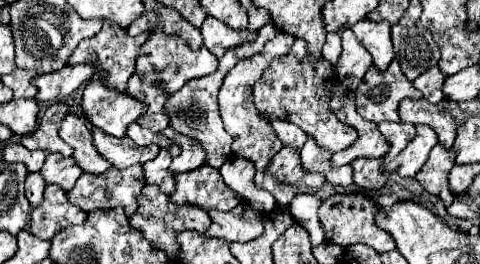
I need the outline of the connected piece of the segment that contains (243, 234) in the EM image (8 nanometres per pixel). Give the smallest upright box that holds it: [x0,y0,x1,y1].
[205,203,263,243]

